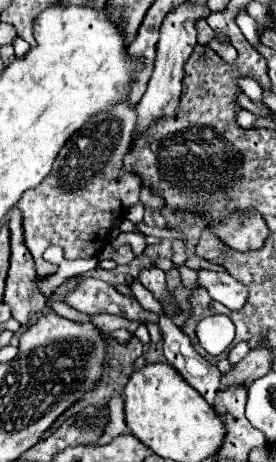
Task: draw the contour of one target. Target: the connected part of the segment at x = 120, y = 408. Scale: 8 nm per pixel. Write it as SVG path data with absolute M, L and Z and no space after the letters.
M115 394L109 401L109 419L104 434L91 446L102 446L111 442L114 438L127 431L124 415L124 401L119 394Z

